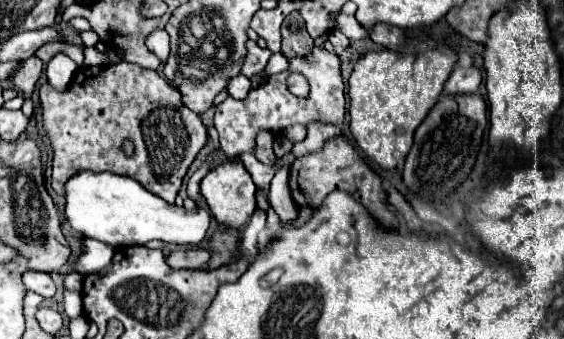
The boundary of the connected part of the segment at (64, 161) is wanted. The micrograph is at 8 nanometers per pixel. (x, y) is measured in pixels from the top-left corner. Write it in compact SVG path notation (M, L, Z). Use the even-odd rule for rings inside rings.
M130 62L94 68L82 66L74 74L74 80L66 92L56 92L50 84L42 84L40 102L44 102L44 130L54 150L52 188L56 194L64 194L66 180L78 170L110 170L114 174L124 174L138 180L148 192L160 196L168 204L174 204L186 170L208 140L202 118L184 106L182 96L172 88L172 84L154 70L144 70ZM126 138L130 138L136 146L134 156L126 156L120 148Z

